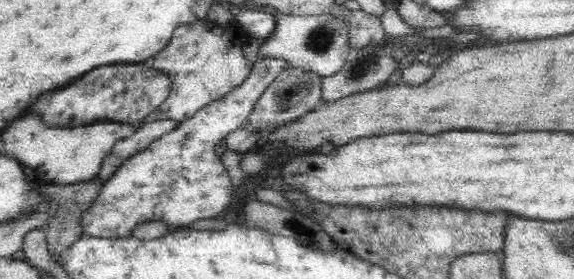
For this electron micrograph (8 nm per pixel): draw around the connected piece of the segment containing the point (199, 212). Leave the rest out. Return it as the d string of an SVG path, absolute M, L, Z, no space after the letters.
M249 36L241 45L243 56L249 63L253 63L251 73L241 85L225 93L221 99L202 107L193 117L182 121L176 130L165 132L159 139L153 140L143 151L126 159L117 171L105 181L97 199L82 213L84 236L93 238L125 238L131 236L131 229L139 223L161 221L171 226L173 230L181 225L189 225L197 219L218 217L221 211L231 201L231 191L234 186L229 180L229 174L221 159L215 154L215 146L235 129L247 126L250 111L254 108L260 95L267 89L269 83L286 69L285 60L281 58L263 58L257 60L259 41L257 37Z

